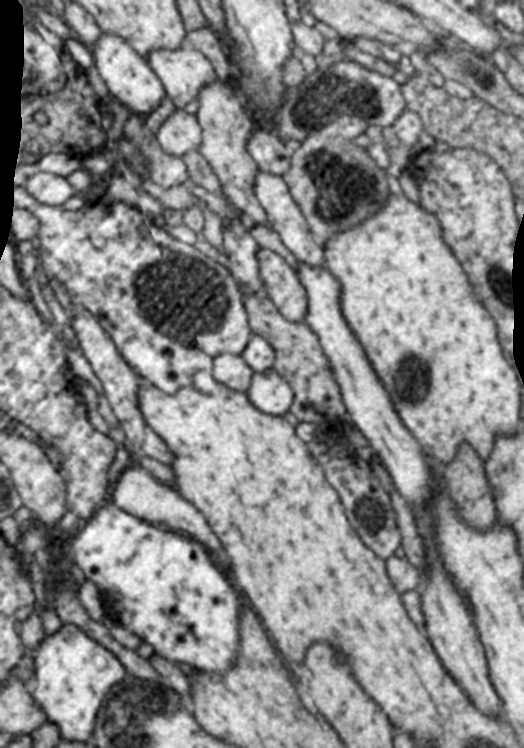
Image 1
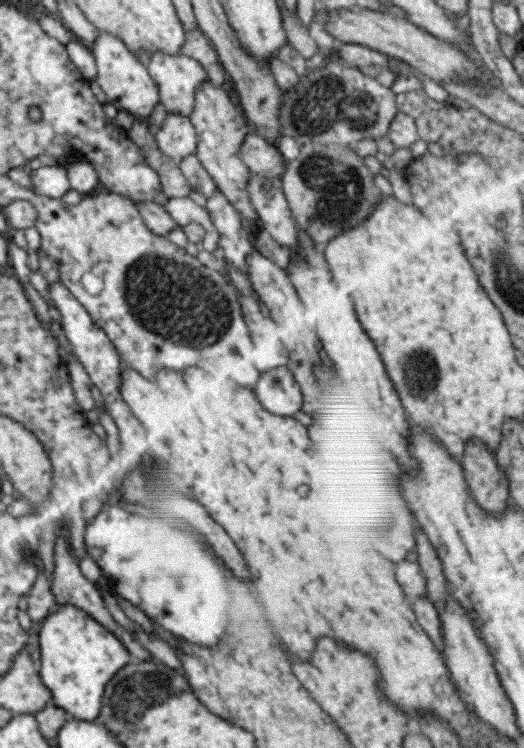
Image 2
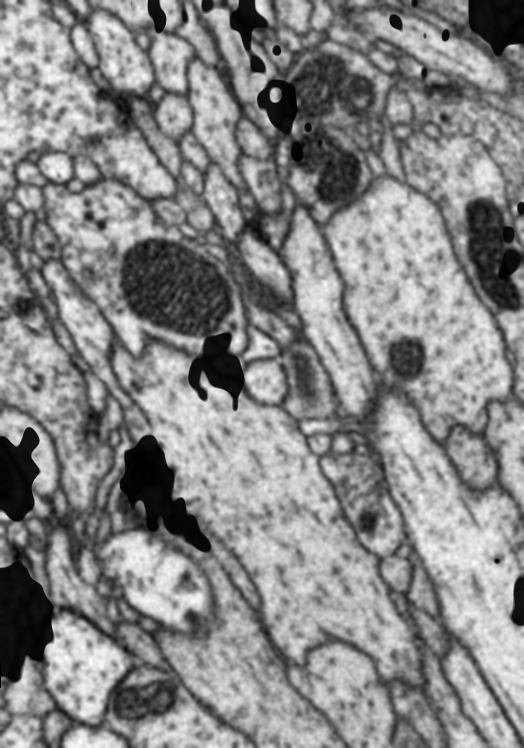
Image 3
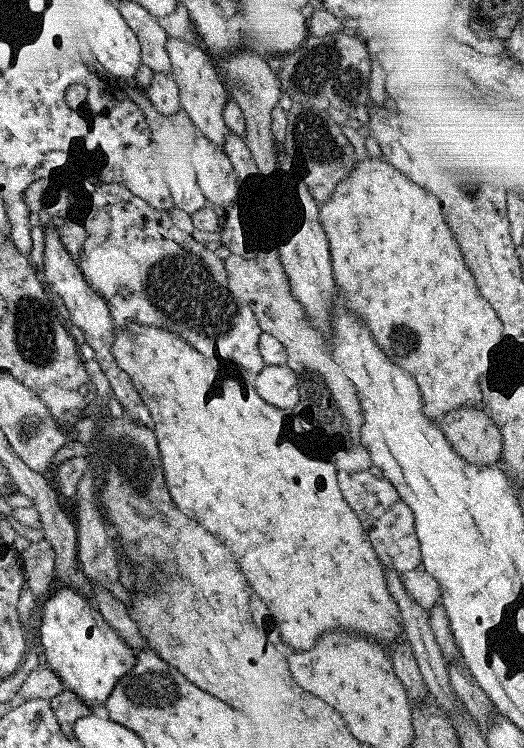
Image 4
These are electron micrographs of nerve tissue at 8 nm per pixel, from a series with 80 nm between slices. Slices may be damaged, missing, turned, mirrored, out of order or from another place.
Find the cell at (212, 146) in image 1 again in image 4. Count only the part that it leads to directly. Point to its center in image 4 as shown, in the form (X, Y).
(201, 95)

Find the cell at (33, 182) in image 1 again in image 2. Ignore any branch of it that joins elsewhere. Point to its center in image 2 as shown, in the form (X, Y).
(52, 182)

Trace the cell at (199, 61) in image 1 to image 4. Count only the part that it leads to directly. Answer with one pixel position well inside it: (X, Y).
(151, 40)

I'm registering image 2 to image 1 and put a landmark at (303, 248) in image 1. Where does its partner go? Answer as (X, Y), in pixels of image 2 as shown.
(301, 261)

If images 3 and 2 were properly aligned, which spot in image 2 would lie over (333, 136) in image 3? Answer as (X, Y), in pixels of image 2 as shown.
(334, 148)

